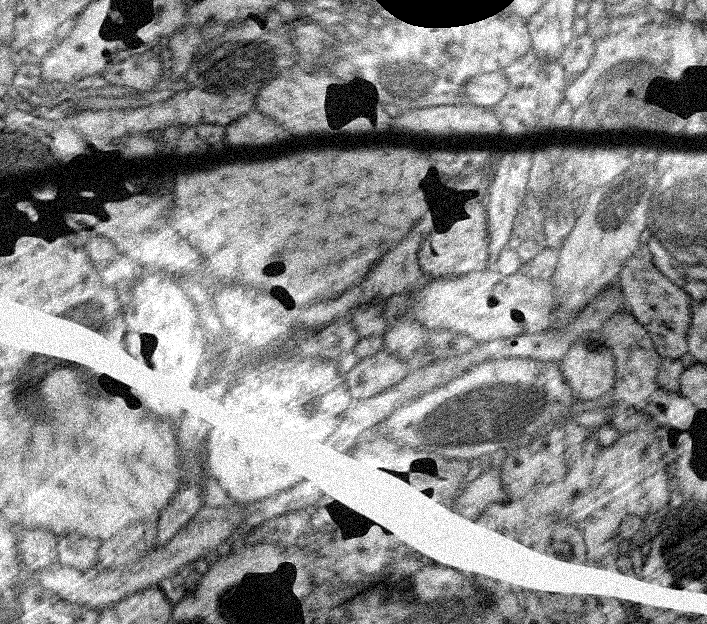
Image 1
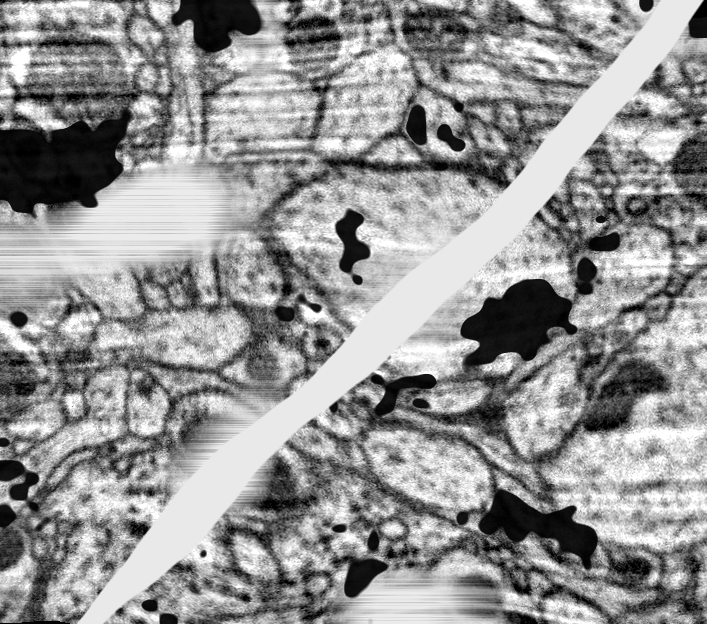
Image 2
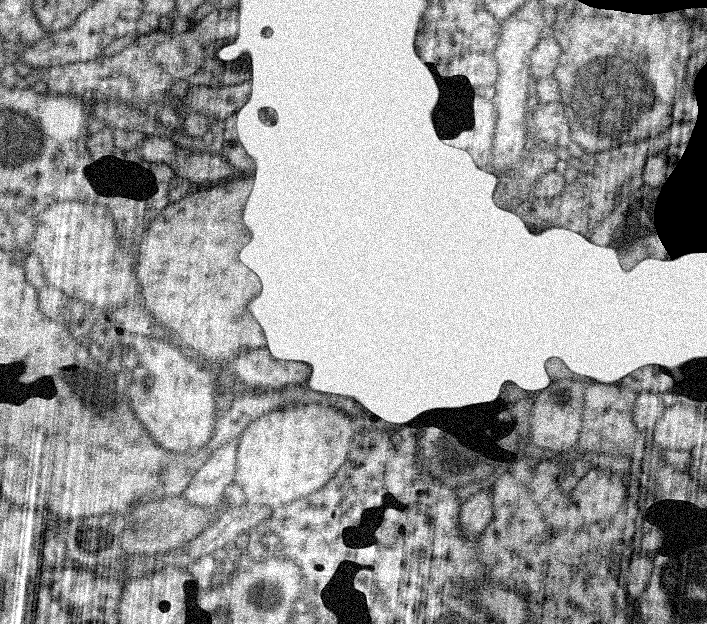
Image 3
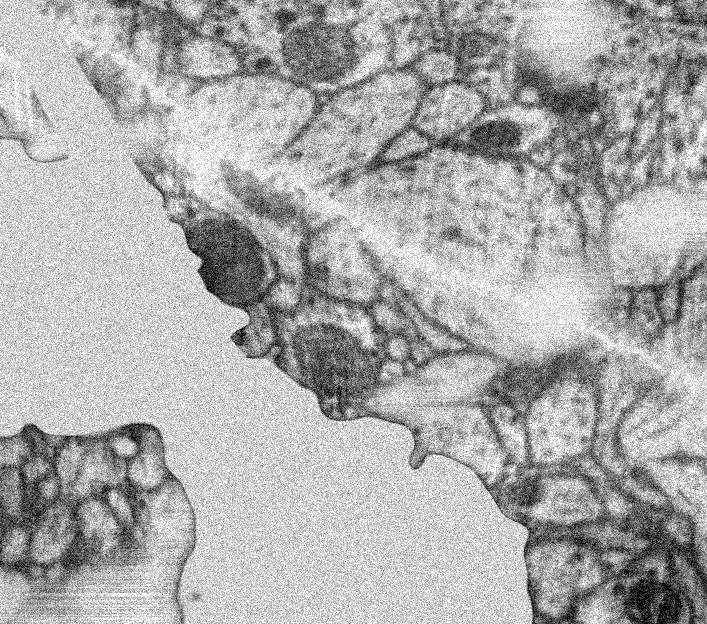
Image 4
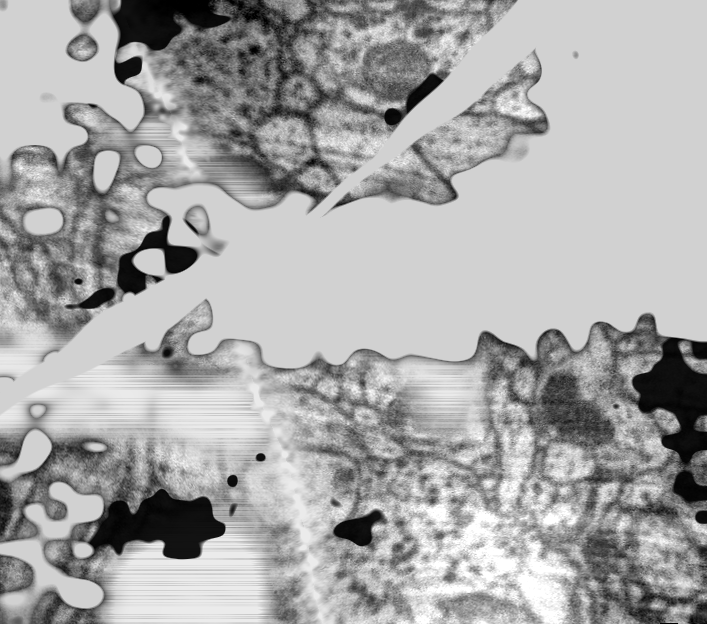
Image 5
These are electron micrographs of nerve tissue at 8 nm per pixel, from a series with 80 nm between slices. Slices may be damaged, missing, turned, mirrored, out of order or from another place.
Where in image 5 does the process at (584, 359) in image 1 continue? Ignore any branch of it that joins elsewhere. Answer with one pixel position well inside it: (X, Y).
(567, 463)

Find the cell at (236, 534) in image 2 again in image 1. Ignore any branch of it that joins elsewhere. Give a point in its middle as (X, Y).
(485, 489)

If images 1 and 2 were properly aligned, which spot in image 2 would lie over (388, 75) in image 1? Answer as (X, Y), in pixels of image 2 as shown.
(332, 38)

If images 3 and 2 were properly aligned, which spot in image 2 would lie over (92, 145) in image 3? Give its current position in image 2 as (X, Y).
(628, 167)

